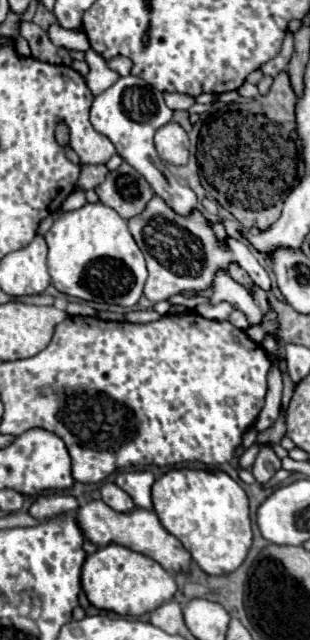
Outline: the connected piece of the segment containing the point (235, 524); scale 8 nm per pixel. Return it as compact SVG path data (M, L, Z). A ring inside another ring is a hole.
M173 468L155 480L151 494L153 510L163 528L181 540L207 574L229 574L243 564L253 540L249 500L229 474L221 470Z

